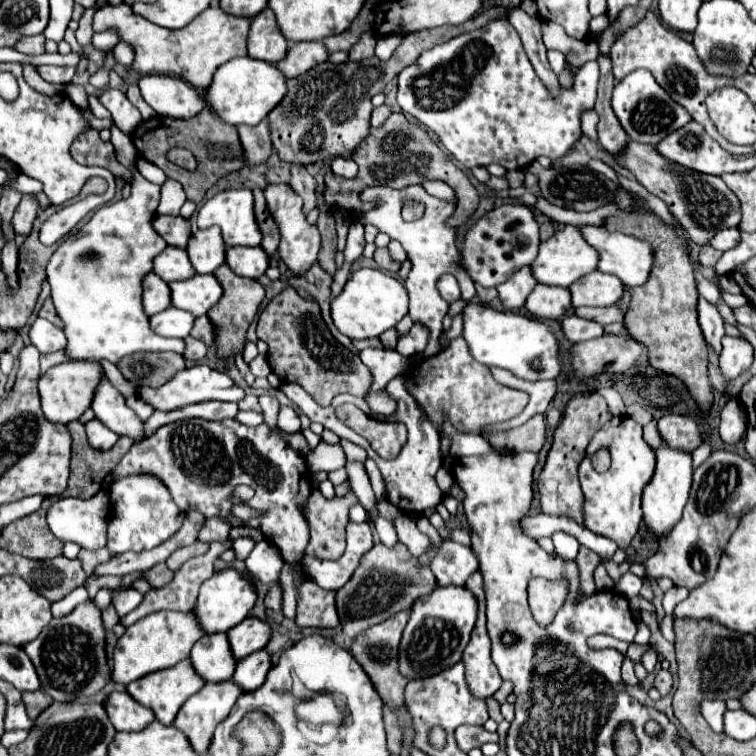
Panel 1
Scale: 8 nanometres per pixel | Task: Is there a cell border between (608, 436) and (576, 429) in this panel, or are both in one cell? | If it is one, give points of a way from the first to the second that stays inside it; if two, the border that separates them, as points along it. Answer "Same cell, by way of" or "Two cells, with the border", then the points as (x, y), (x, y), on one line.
Two cells, with the border (583, 512), (584, 497), (578, 478), (578, 468), (581, 461), (586, 457), (586, 450), (591, 439), (612, 417)

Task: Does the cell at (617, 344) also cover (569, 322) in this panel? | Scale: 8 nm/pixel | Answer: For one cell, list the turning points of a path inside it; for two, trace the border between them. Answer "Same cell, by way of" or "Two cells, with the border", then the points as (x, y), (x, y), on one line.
Two cells, with the border (573, 344), (593, 340), (597, 337), (601, 337), (601, 335), (604, 334)

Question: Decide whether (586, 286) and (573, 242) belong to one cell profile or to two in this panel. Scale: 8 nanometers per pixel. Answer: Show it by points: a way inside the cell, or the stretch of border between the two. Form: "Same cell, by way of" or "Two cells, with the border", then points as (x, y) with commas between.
Two cells, with the border (569, 288), (573, 283), (577, 282), (577, 279), (597, 270)

